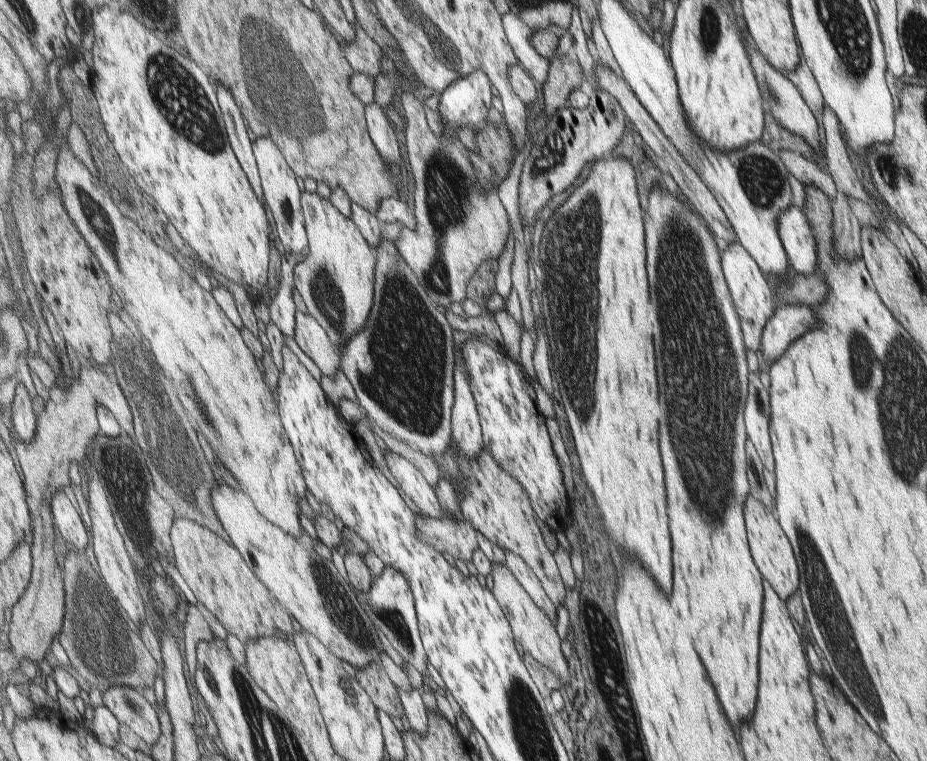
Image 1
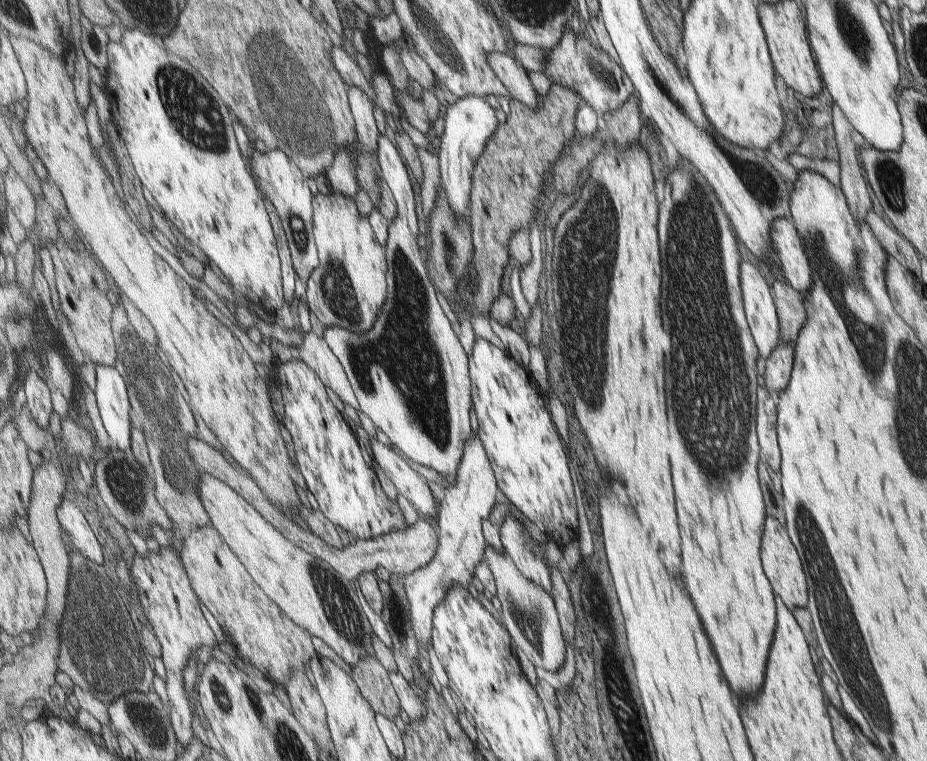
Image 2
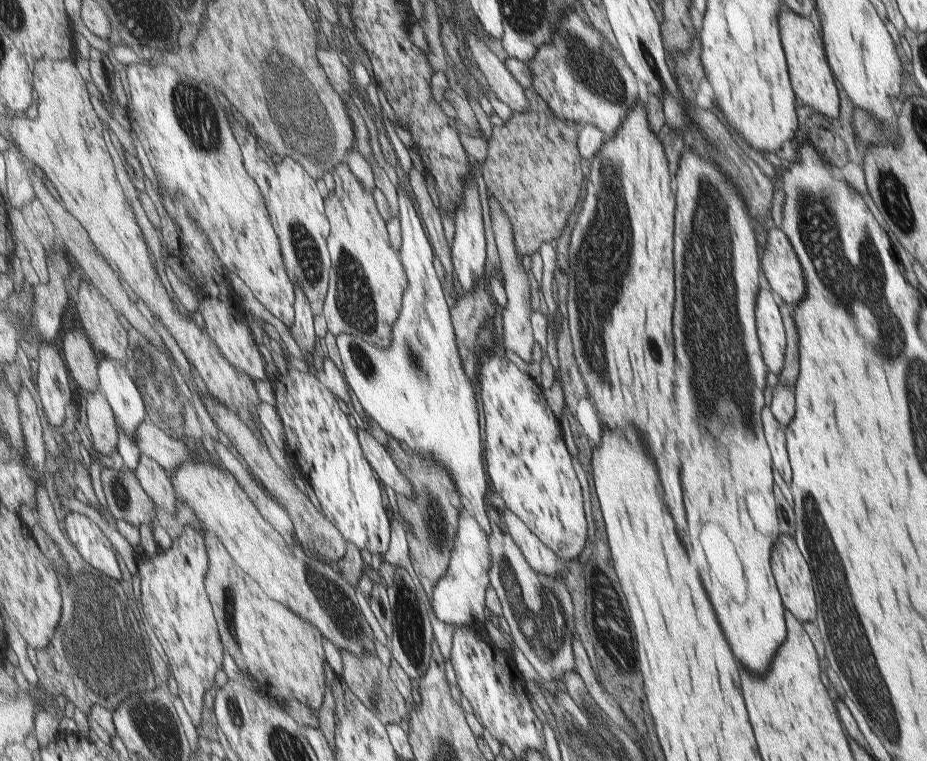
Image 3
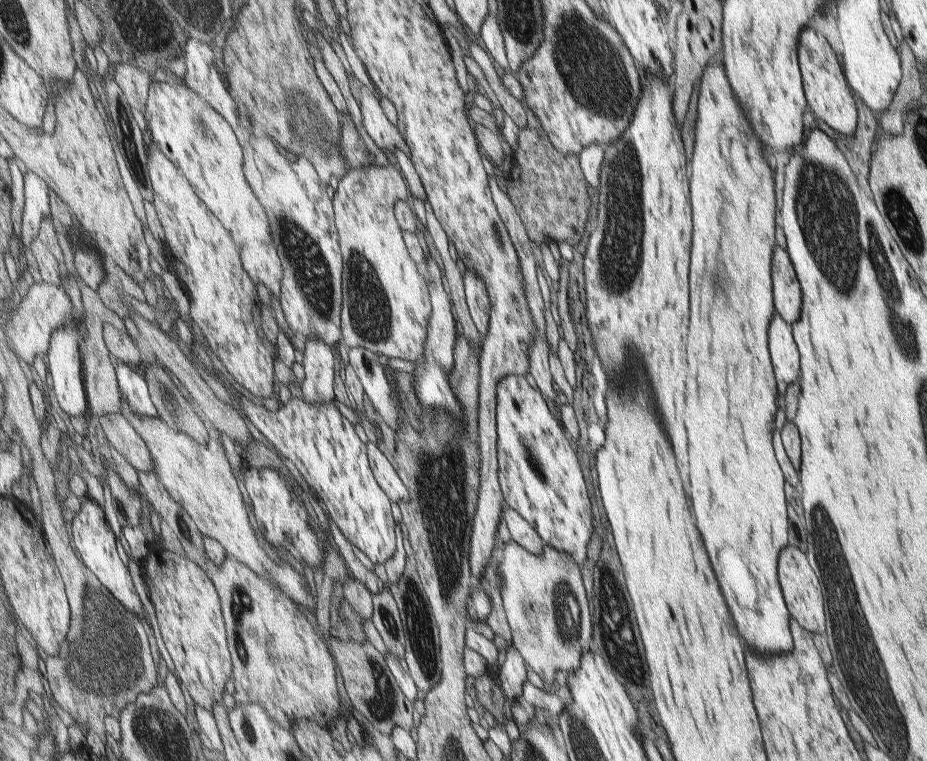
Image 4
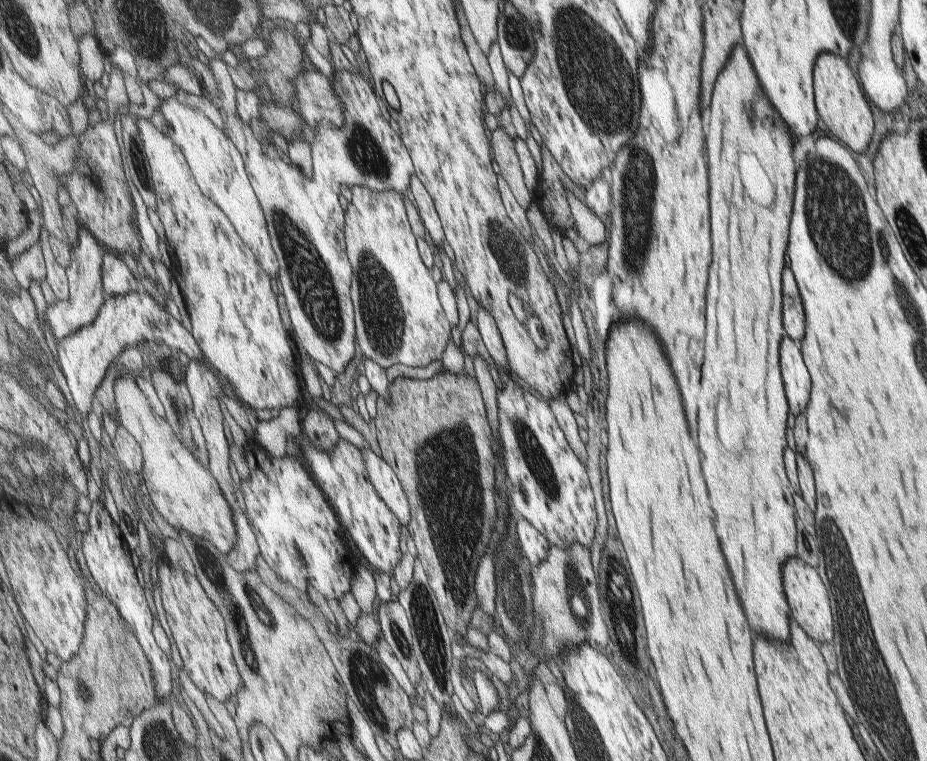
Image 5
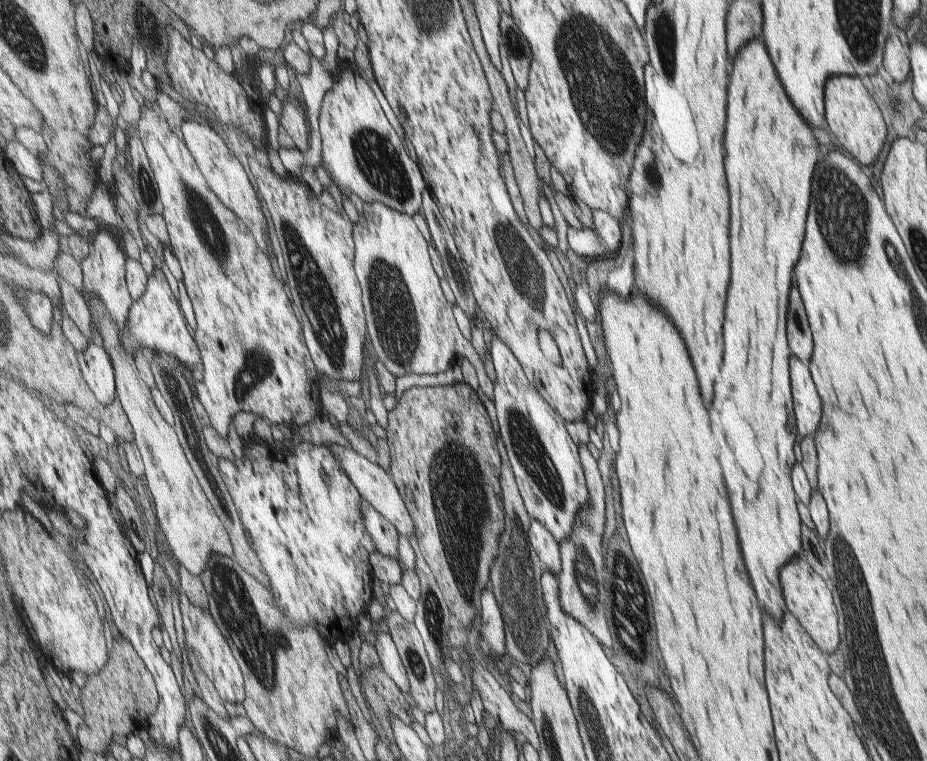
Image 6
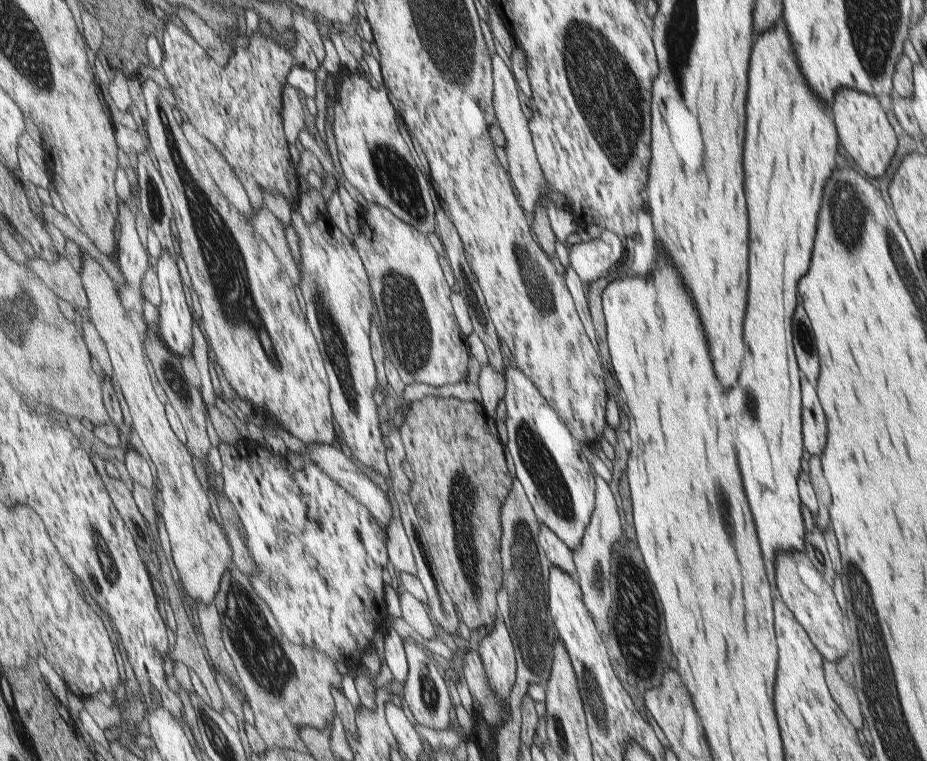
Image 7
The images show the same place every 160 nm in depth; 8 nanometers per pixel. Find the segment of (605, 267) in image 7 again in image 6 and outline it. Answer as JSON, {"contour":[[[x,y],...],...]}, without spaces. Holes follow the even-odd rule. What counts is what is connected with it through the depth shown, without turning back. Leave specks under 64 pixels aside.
{"contour":[[[592,210],[592,212],[594,229],[587,227],[577,230],[567,226],[568,247],[577,256],[606,261],[605,257],[615,256],[619,250],[621,222],[603,210]]]}

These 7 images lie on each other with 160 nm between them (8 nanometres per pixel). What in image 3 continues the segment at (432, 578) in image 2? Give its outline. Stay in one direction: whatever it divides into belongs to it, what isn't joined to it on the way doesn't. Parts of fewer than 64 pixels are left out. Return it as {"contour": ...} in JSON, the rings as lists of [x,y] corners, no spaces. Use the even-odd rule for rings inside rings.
{"contour":[[[463,509],[450,569],[434,588],[433,612],[442,623],[467,627],[470,624],[483,624],[487,620],[485,596],[491,585],[492,560],[490,537],[486,531],[483,532],[483,527],[473,513]]]}

